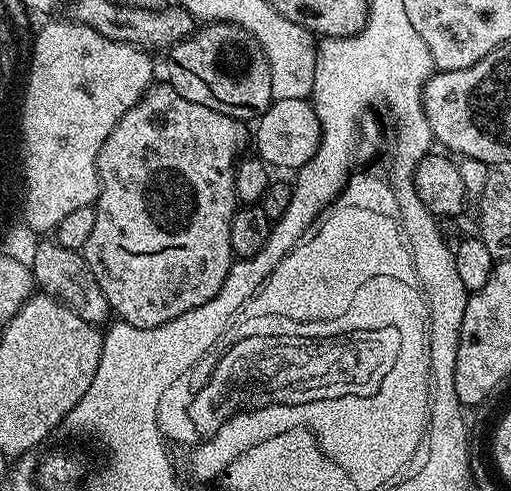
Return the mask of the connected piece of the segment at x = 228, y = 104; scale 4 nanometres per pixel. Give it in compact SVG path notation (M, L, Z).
M210 22L201 25L193 29L188 38L171 47L166 57L167 85L186 96L186 100L194 100L194 104L214 108L214 112L222 112L231 118L256 120L273 103L270 64L263 49L250 31L234 23Z

